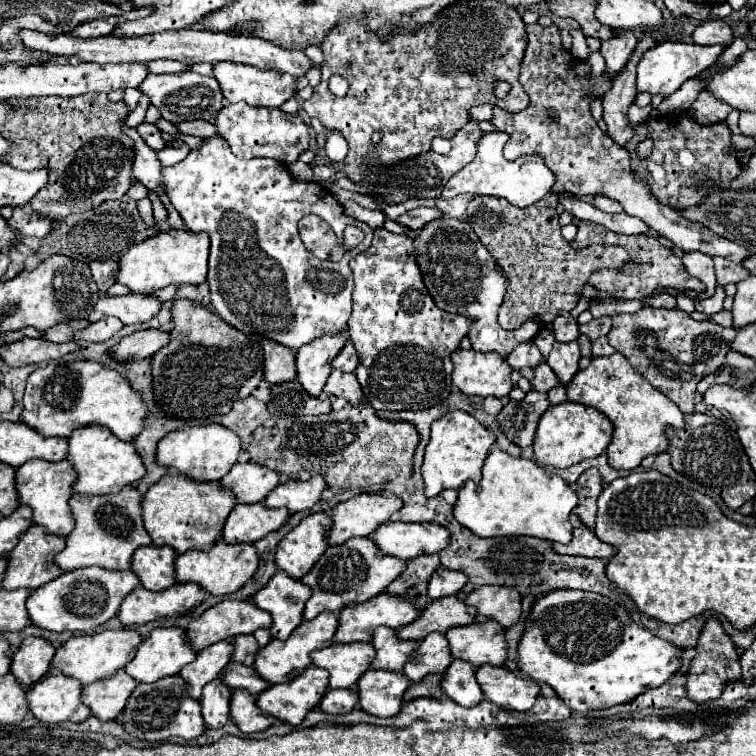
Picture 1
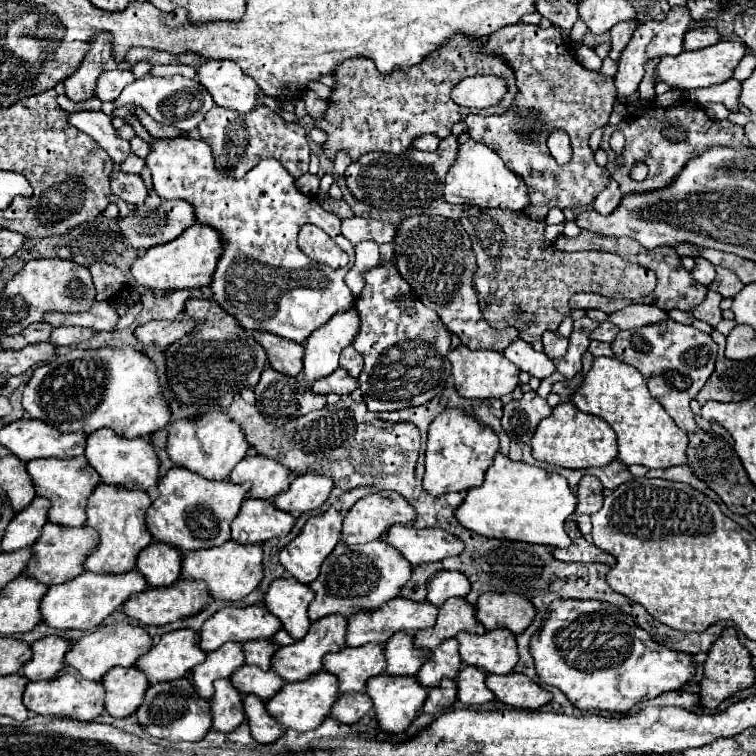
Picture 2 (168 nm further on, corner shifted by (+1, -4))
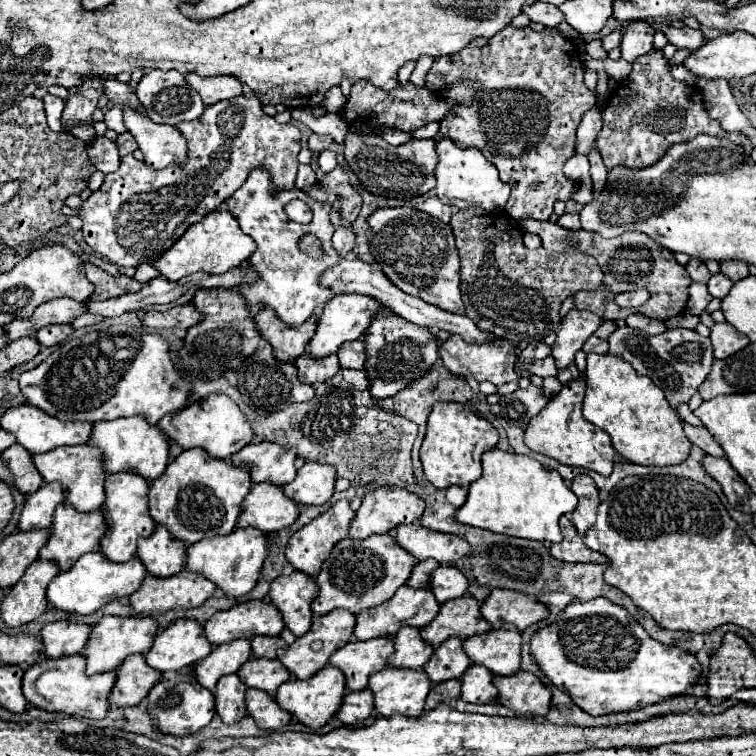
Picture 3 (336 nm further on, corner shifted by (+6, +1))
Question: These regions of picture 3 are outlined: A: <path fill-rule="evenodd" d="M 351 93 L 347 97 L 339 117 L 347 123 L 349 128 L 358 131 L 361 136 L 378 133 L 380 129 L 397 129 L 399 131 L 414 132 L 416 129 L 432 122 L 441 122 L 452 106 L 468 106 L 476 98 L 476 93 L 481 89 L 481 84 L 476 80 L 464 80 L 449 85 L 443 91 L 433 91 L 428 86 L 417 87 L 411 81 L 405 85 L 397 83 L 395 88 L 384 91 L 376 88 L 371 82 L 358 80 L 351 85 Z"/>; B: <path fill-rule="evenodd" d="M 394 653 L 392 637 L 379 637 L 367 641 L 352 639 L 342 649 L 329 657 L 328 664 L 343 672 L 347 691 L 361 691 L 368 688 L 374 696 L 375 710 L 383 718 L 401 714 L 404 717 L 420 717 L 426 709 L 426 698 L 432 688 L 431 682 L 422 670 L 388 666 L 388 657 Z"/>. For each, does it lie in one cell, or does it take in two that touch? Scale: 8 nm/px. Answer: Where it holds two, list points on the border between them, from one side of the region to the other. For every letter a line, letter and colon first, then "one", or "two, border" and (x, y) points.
A: one
B: two, border (387, 666), (373, 672), (369, 676), (367, 680), (368, 687)

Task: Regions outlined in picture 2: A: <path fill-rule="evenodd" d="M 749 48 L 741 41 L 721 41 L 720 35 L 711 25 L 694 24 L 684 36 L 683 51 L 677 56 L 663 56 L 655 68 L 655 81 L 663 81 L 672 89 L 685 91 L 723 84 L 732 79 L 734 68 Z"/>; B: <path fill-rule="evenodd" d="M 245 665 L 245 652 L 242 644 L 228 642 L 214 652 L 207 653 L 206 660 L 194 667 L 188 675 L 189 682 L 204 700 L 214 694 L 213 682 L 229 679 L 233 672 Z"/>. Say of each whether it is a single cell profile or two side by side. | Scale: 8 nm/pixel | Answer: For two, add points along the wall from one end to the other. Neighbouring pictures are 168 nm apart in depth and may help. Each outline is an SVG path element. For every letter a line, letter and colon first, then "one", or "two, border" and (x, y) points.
A: two, border (720, 41), (700, 49), (683, 51)
B: one

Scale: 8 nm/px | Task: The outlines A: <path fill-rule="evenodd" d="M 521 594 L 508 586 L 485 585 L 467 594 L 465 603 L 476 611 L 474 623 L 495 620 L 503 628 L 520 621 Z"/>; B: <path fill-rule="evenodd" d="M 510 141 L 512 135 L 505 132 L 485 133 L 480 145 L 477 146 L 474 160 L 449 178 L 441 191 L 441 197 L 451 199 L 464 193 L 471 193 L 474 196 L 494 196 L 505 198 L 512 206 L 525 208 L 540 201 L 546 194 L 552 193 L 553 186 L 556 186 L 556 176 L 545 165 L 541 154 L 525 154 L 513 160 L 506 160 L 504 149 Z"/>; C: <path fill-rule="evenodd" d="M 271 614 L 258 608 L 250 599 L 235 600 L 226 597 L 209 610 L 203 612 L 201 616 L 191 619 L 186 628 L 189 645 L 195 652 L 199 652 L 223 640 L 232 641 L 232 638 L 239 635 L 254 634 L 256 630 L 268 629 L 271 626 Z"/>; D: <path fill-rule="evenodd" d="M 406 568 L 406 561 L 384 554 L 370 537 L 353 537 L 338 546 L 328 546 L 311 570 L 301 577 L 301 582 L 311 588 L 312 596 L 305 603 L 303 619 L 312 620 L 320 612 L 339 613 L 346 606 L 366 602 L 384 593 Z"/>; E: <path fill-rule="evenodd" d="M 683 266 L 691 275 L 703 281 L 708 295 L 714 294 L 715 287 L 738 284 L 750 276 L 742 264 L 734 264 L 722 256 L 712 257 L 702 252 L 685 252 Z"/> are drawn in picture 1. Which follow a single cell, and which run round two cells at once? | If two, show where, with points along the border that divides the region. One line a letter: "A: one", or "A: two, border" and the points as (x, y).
A: one
B: one
C: one
D: one
E: two, border (713, 257), (713, 271), (717, 285)

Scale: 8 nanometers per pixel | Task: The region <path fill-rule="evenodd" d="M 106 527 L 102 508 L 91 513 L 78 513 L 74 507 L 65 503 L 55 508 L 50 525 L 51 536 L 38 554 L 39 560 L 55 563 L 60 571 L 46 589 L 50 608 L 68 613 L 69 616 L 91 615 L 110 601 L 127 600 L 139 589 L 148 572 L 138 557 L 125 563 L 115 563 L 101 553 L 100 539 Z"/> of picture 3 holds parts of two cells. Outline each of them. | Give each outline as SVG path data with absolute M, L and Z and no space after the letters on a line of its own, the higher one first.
M61 503L55 508L50 525L51 536L47 538L45 546L39 550L38 558L41 561L55 563L60 572L69 571L81 556L90 551L100 550L100 539L106 527L102 508L91 513L78 513L74 507Z
M100 550L90 551L81 556L69 571L60 572L46 589L48 606L68 613L69 616L86 616L95 613L99 608L113 600L127 600L139 589L141 582L148 575L138 557L125 563L115 563L103 556Z

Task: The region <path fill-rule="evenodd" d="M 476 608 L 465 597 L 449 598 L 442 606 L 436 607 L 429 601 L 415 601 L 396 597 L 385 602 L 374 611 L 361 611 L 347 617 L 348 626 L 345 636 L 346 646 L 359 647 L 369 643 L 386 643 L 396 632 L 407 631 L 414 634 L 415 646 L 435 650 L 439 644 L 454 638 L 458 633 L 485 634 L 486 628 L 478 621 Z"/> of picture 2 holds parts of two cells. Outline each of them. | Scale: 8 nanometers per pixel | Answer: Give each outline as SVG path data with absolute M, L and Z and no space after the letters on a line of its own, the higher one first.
M396 597L392 601L385 602L374 611L361 611L347 617L348 626L345 636L346 646L359 647L369 643L386 643L396 632L407 631L415 633L434 626L437 620L439 607L429 601L415 601L409 598Z
M465 597L449 598L439 607L436 623L428 629L415 631L415 646L435 650L439 644L458 633L485 634L486 628L478 621L476 608Z

